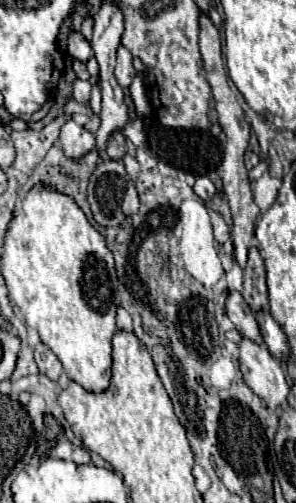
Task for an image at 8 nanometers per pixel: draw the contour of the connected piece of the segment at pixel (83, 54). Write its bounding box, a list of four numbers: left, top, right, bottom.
[68,33,94,63]

